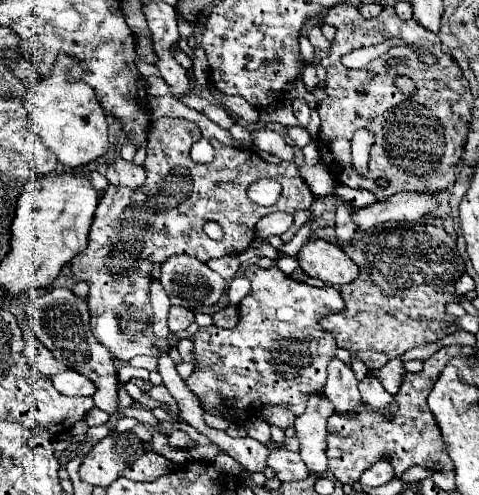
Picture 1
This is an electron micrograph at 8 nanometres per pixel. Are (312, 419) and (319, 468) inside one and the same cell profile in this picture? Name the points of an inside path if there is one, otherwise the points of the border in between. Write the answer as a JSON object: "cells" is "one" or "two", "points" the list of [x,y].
{"cells":"one","points":[[314,444]]}

